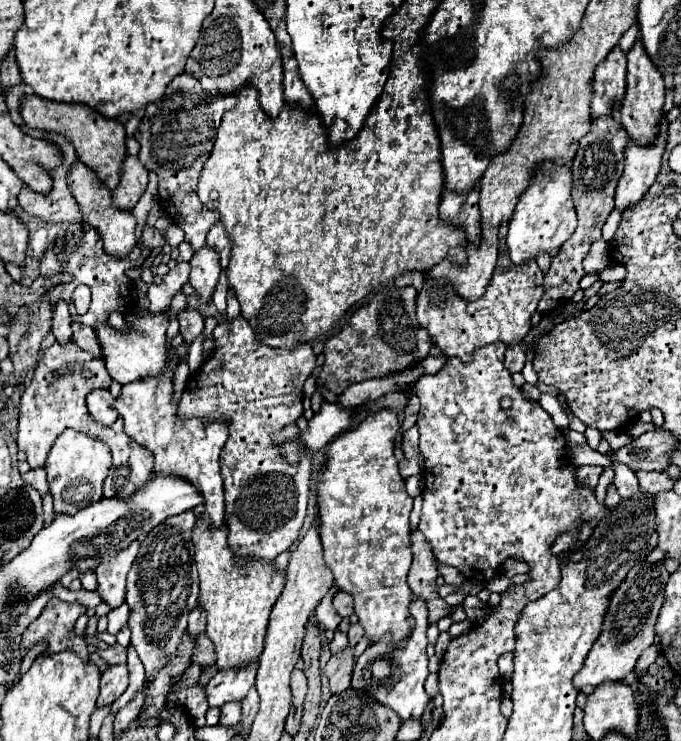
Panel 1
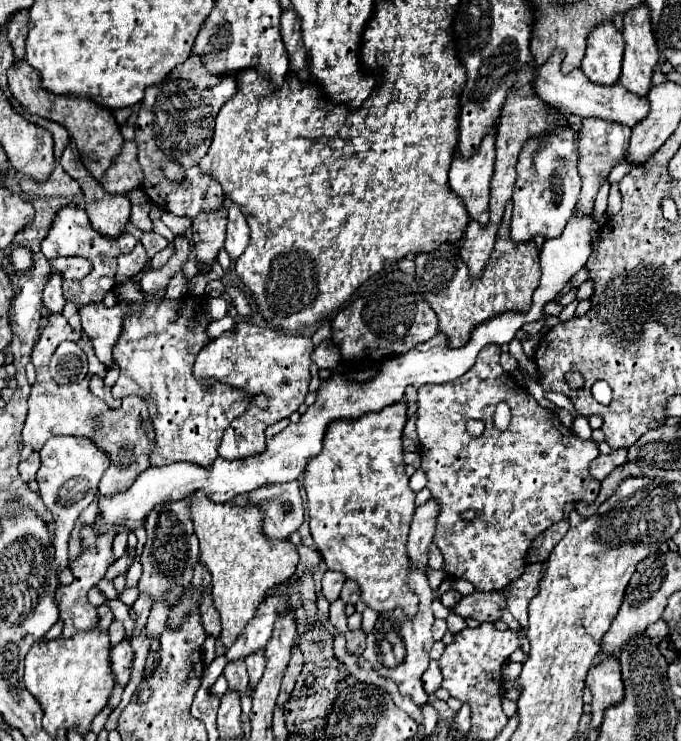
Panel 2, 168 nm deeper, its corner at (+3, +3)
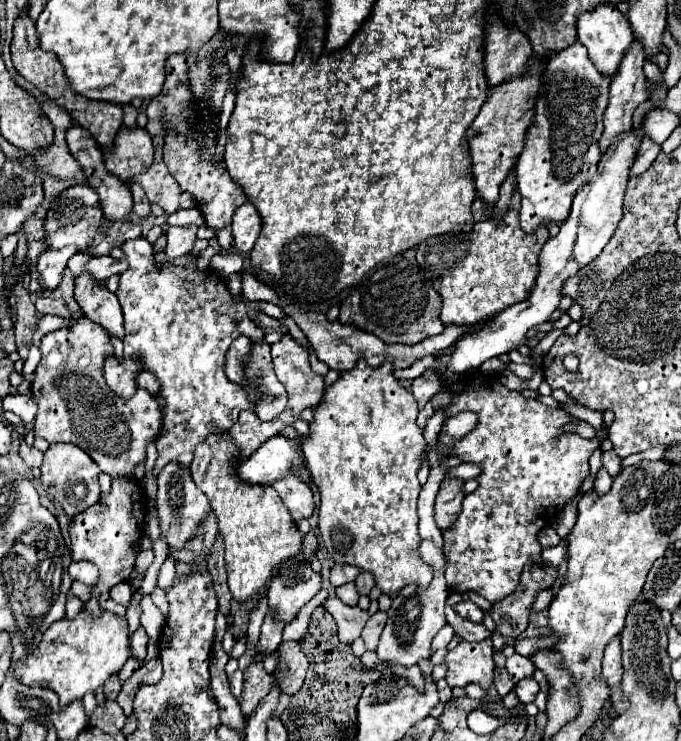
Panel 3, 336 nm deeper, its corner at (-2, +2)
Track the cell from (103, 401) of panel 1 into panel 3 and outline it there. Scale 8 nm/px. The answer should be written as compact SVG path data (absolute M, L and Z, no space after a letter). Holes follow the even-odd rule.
M108 356L104 364L104 378L108 386L122 398L130 398L138 390L136 382L136 372L142 372L144 366L136 362L136 358L122 358L118 360L116 356Z

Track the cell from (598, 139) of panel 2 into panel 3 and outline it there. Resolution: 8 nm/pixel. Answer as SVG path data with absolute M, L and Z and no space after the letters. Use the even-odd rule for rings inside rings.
M638 42L632 44L632 48L628 50L628 54L624 54L624 62L620 62L620 70L612 76L612 84L610 84L610 104L608 110L604 114L604 136L600 140L600 150L606 152L608 146L616 140L616 136L620 136L622 132L628 132L632 128L632 114L638 108L640 102L644 102L648 98L648 88L646 88L646 76L642 72L642 64L646 60L644 54L644 46L640 46Z

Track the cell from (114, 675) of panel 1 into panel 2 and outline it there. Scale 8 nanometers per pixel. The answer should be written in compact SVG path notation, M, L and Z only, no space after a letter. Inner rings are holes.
M123 639L119 645L111 649L111 671L115 675L115 683L121 687L125 687L129 681L131 659L133 659L133 651L127 639Z

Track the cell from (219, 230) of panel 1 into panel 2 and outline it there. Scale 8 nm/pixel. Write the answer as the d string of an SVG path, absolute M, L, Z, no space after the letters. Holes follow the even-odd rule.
M231 205L227 211L227 239L225 239L225 251L235 261L249 243L249 227L247 221L237 205Z

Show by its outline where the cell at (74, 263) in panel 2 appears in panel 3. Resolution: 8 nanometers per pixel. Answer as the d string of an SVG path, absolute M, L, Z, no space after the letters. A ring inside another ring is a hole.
M94 256L86 268L92 272L94 278L98 278L100 282L108 280L112 274L122 274L128 268L128 262L122 260L114 260L112 256Z

